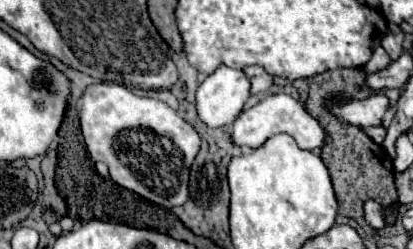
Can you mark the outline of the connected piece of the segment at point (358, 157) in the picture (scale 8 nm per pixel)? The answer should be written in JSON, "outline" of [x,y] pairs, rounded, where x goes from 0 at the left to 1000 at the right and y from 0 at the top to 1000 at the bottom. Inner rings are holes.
{"outline":[[[811,277],[811,285],[763,301],[753,317],[748,406],[738,422],[738,438],[753,454],[753,470],[763,470],[792,534],[792,566],[777,598],[777,639],[797,679],[797,711],[801,711],[811,791],[821,815],[821,855],[835,871],[855,871],[855,880],[879,871],[879,807],[893,791],[908,799],[927,831],[952,831],[961,815],[961,759],[956,759],[956,703],[952,703],[956,679],[952,679],[952,647],[942,639],[932,598],[923,598],[923,582],[903,574],[903,558],[893,558],[879,534],[879,518],[826,494],[782,422],[787,382],[821,373],[821,357],[826,357],[821,341],[879,341],[879,317],[884,317],[884,285],[869,285],[869,277]]]}

